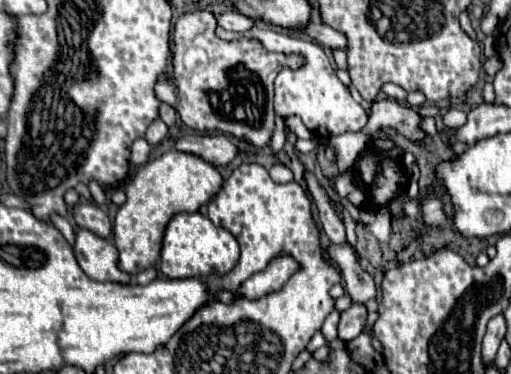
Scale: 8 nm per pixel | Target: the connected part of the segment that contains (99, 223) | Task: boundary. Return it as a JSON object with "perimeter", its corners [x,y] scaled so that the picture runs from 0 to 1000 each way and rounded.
{"perimeter":[[[155,540],[143,561],[147,572],[147,594],[155,610],[166,610],[182,626],[190,626],[194,636],[209,636],[217,626],[217,594],[209,583],[209,572],[182,540]]]}

